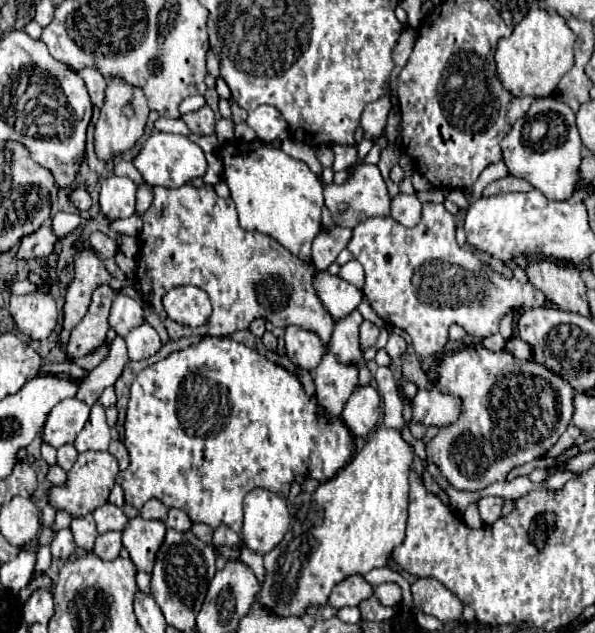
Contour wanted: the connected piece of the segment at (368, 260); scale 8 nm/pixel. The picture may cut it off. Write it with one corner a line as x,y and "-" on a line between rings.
423,203
421,221
407,229
393,221
391,217
369,217
353,229
353,239
347,249
365,267
363,293
367,295
373,311
389,325
405,329
413,341
413,349
419,357
431,357
445,349
449,341
449,327
453,323
461,325
471,337
485,339
499,331
499,321
509,311
533,309
545,305
545,293
531,283
521,283
515,277
503,277
489,265
481,263
473,251
467,251
455,241
455,219
439,203

